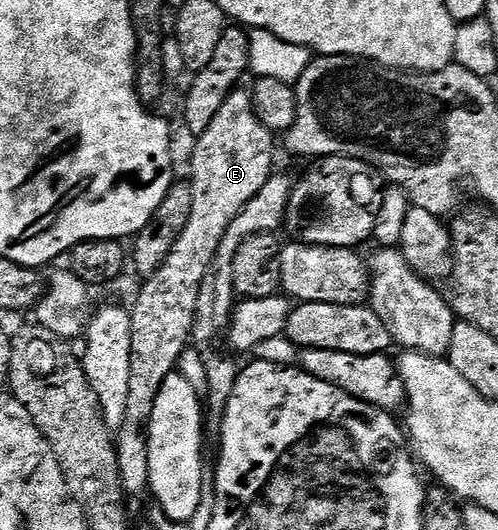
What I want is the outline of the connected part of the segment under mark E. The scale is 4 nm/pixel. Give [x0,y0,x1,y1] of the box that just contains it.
[113,88,275,495]

